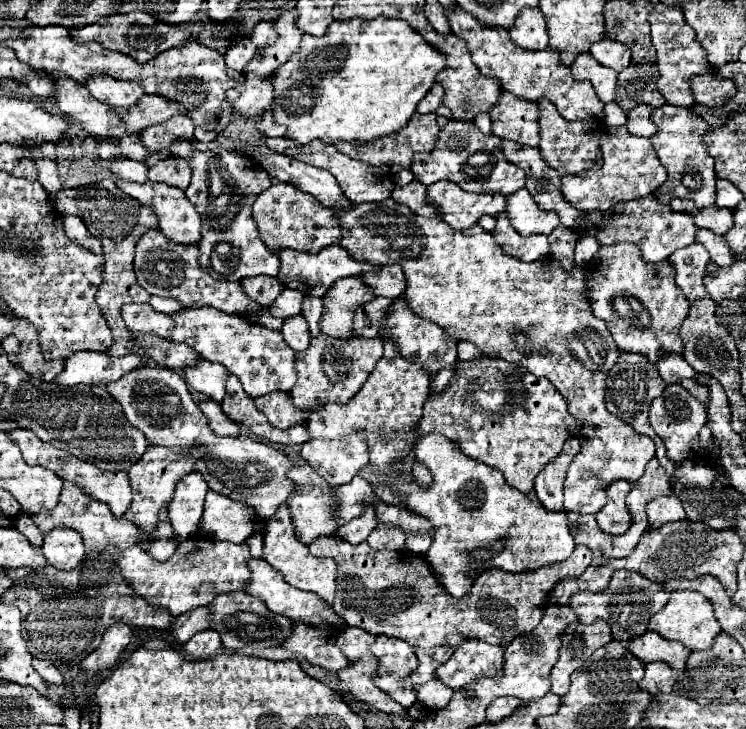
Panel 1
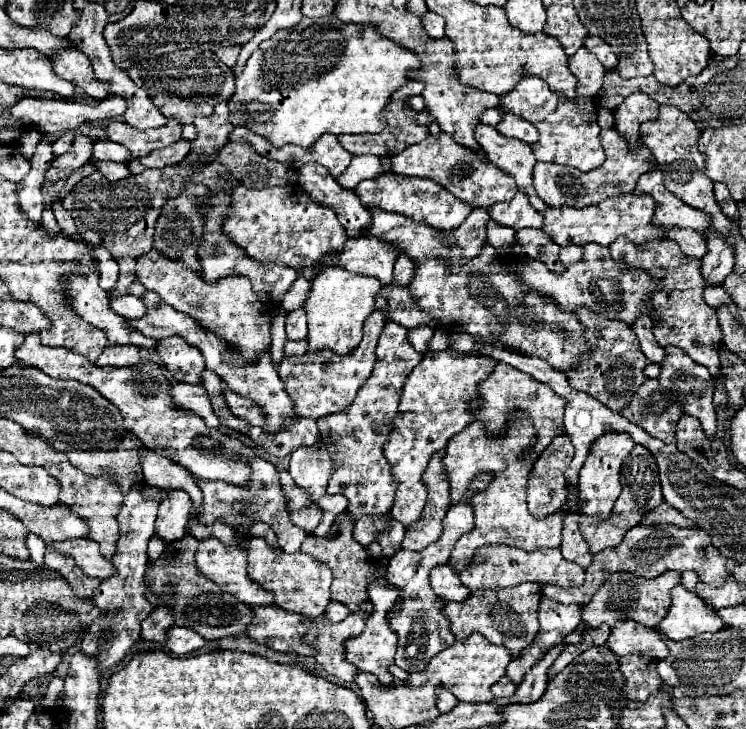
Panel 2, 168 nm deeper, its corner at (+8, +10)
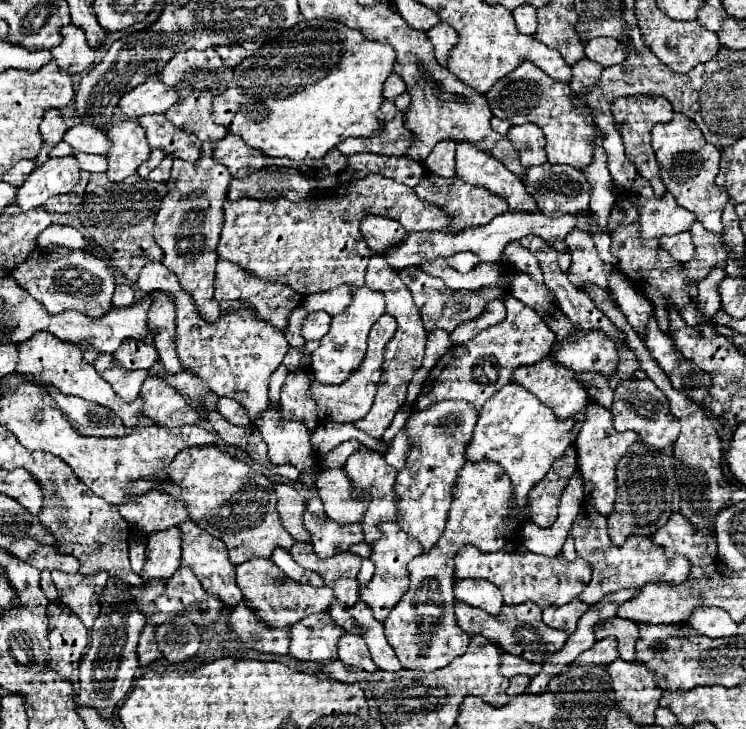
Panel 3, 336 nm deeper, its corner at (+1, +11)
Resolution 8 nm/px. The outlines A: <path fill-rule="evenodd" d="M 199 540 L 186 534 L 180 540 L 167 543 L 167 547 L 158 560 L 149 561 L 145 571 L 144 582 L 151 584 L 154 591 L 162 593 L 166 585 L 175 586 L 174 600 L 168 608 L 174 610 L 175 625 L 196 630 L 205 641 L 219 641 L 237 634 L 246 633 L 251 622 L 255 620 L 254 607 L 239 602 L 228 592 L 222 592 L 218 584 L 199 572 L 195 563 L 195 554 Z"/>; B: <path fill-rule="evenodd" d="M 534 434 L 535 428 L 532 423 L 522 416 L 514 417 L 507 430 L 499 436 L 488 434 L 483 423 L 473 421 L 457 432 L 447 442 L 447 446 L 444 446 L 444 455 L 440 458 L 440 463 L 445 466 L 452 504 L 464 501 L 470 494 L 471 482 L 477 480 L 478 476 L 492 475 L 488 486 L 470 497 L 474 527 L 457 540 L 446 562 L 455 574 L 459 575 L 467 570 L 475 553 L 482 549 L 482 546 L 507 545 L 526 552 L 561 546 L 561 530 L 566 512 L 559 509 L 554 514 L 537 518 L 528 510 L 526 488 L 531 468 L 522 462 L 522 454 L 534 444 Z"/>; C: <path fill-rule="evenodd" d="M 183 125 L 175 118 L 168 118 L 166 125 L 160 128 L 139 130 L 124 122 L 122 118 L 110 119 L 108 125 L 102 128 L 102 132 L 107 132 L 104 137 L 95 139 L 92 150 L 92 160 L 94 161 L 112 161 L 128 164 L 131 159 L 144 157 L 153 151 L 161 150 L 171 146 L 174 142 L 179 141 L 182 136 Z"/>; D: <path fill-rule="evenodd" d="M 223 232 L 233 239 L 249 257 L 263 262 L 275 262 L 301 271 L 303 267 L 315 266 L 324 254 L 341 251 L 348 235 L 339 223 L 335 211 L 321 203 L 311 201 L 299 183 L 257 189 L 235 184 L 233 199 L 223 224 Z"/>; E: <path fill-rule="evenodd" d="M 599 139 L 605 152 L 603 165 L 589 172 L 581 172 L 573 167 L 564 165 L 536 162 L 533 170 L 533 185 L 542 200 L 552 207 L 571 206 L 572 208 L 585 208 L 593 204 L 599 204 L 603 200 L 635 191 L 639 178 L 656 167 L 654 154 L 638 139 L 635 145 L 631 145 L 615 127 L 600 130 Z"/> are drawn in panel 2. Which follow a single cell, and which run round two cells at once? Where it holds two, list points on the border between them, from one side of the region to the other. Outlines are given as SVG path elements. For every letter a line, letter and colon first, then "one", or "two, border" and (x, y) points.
A: one
B: one
C: two, border (104, 137), (124, 145), (132, 158)
D: one
E: one

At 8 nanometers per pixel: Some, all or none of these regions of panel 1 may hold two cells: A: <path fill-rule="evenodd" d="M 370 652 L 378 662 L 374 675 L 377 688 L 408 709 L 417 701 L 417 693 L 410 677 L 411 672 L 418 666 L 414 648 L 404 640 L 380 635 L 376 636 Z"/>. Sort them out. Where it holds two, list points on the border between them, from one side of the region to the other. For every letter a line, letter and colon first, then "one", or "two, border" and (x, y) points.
A: one

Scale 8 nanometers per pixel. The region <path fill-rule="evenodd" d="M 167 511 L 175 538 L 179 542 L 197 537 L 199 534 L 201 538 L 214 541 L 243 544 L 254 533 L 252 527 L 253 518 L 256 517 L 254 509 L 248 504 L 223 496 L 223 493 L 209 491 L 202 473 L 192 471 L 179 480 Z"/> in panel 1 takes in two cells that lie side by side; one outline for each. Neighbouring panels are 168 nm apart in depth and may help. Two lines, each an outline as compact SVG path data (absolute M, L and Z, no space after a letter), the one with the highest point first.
M192 471L179 480L167 509L177 541L198 536L208 491L202 473Z
M208 491L206 492L199 536L214 541L233 542L233 544L246 543L247 538L254 533L254 527L252 527L254 517L256 517L256 513L248 504L231 500L230 497L223 496L223 493Z

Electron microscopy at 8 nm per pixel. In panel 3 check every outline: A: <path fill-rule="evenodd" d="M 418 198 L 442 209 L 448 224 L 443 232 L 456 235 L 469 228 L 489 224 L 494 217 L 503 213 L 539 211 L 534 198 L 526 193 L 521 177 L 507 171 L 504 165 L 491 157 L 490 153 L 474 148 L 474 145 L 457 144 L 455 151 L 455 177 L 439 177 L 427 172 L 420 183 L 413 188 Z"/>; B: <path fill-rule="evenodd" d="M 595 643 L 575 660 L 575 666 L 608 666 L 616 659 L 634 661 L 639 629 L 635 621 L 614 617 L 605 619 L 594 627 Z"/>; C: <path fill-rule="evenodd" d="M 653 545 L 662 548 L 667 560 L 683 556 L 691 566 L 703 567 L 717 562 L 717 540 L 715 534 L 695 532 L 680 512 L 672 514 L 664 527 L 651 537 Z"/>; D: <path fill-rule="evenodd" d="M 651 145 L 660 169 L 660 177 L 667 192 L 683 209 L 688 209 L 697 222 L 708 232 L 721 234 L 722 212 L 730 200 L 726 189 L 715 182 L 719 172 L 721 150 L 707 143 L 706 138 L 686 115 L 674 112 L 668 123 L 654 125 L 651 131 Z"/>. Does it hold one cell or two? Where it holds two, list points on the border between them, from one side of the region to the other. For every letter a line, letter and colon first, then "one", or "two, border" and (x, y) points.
A: two, border (455, 177), (464, 183), (485, 188), (501, 197), (506, 201), (506, 206), (509, 209)
B: two, border (595, 641), (607, 637), (612, 638), (616, 642), (619, 657)
C: one
D: one

